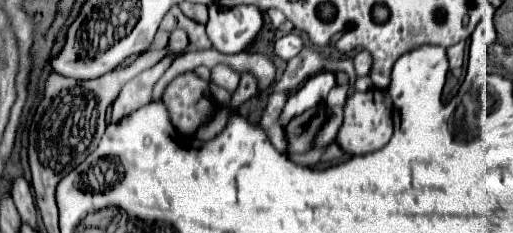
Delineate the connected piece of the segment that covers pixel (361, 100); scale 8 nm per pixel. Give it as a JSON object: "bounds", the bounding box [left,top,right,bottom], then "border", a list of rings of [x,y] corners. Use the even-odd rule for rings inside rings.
{"bounds":[337,89,393,155],"border":[[[369,89],[365,93],[357,91],[351,99],[347,99],[345,119],[343,119],[343,125],[337,133],[337,141],[343,151],[347,151],[349,155],[371,153],[371,151],[381,149],[383,145],[387,145],[391,135],[393,135],[393,119],[391,119],[391,111],[383,103],[381,89]]]}

